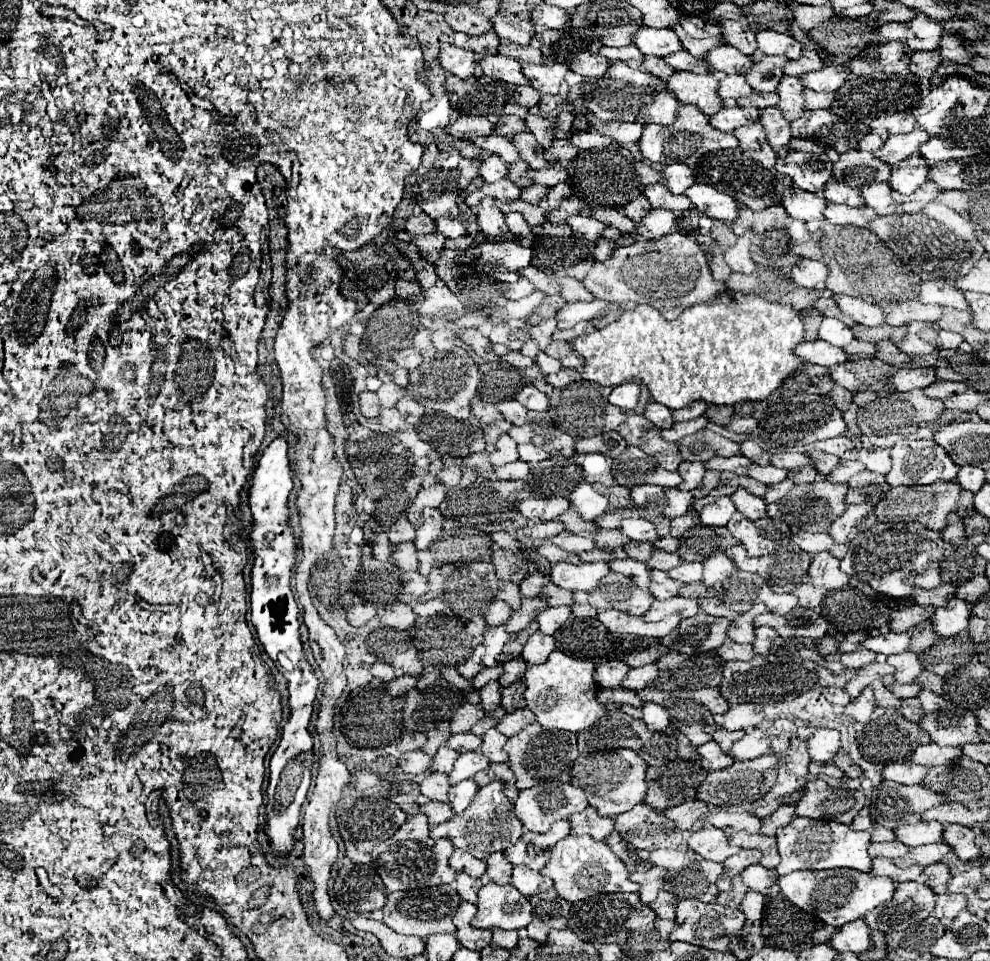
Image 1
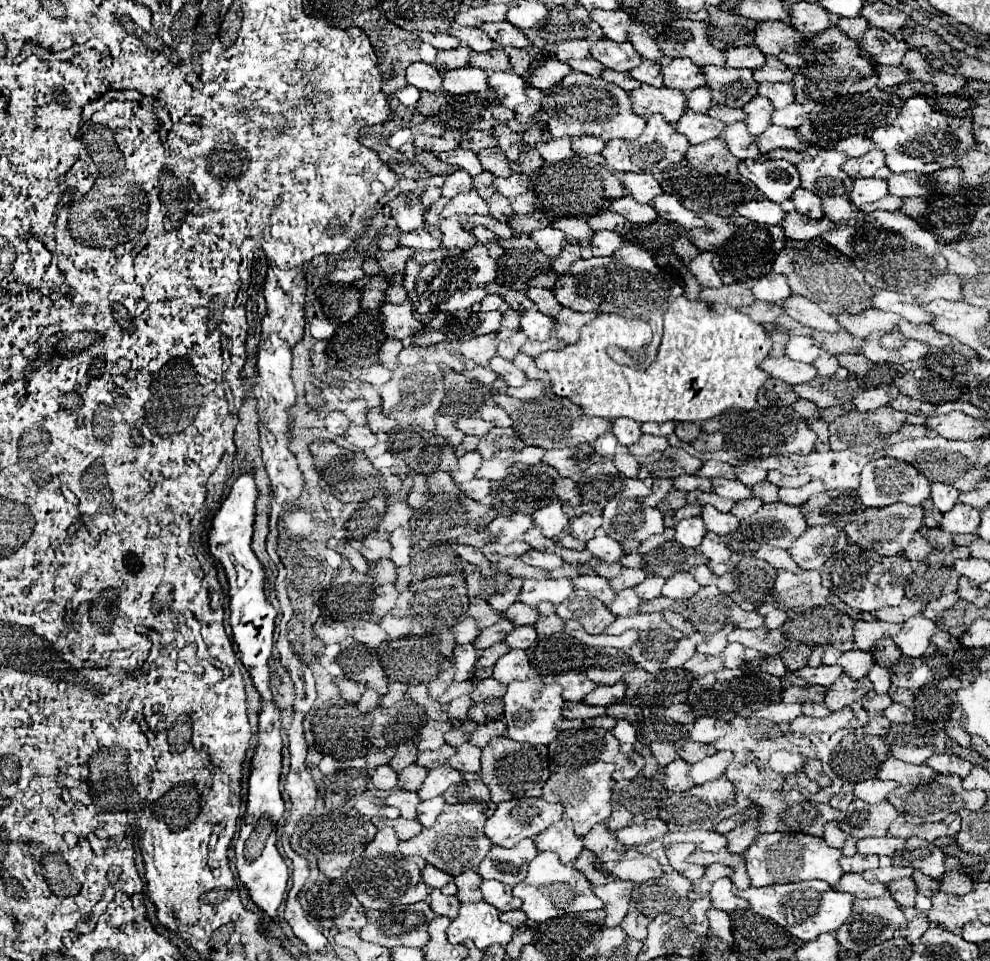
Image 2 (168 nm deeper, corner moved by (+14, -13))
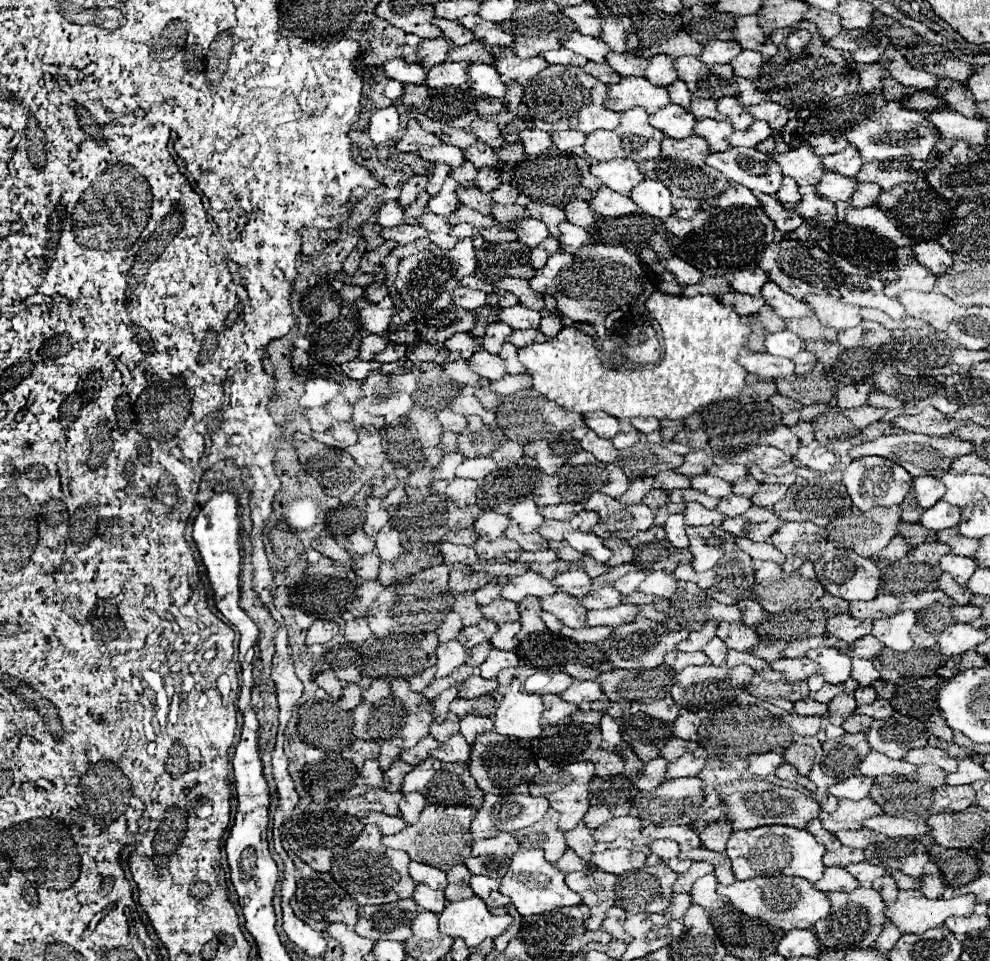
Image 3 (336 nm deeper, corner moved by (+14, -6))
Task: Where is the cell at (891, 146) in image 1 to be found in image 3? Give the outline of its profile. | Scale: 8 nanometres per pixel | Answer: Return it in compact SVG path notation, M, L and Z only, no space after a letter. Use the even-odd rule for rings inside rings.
M846 147L840 153L822 157L822 165L826 171L834 171L834 173L840 173L846 177L854 177L862 167L862 159L854 147Z

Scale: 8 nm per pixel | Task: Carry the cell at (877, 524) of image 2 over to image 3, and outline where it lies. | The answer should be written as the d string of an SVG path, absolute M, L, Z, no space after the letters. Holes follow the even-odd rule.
M898 505L874 507L866 513L862 513L856 507L850 507L848 511L844 511L844 515L836 517L832 523L828 523L826 533L828 533L830 541L836 541L840 547L852 549L854 553L858 553L862 557L872 557L874 553L882 551L890 543L890 539L896 535L898 523L900 523L900 507Z

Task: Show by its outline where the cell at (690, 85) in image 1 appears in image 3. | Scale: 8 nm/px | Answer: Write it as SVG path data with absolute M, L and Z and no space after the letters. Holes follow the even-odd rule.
M622 77L616 85L608 85L608 99L604 101L604 107L612 111L642 107L652 113L668 103L670 99L664 87L652 87L652 83L646 83L644 77Z

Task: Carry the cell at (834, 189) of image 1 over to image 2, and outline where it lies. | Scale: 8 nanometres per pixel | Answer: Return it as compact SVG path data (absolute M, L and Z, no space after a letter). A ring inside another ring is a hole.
M804 188L796 190L796 194L792 196L792 202L800 214L806 214L810 218L822 218L824 216L824 208L822 208L820 198L810 190L804 190Z

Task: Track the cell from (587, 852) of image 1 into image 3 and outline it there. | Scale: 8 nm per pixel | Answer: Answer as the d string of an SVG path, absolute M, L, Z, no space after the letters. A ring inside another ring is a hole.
M518 849L512 855L510 869L504 875L498 891L512 899L520 915L536 915L540 911L552 911L574 903L580 905L580 897L574 895L574 891L570 891L568 885L564 883L564 873L558 871L552 863L548 863L540 849Z

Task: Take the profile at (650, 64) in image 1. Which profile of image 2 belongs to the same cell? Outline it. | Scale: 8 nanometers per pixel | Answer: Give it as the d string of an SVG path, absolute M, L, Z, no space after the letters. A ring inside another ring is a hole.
M606 70L606 74L602 74L606 80L610 80L610 82L614 82L614 84L618 84L620 88L624 88L624 90L634 90L634 88L638 88L640 86L640 82L638 80L634 80L628 72L614 72L614 70Z

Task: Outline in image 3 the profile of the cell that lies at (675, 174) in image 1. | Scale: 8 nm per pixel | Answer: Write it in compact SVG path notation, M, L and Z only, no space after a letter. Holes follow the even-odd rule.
M588 159L590 163L590 173L602 181L602 185L606 185L608 189L616 191L616 193L624 193L628 195L628 191L644 181L646 177L638 171L636 161L632 159L610 159L610 161L596 161L596 159Z

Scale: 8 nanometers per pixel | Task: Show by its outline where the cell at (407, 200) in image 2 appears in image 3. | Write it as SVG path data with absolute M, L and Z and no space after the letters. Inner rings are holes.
M386 201L384 205L380 205L380 209L376 211L376 223L380 227L396 227L402 223L402 215L404 215L404 209L394 203L394 201Z

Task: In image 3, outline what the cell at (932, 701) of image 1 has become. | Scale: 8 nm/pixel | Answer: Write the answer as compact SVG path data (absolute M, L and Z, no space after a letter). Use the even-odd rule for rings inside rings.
M876 699L874 703L870 703L870 705L862 705L862 707L856 709L858 715L868 715L868 717L872 717L872 719L884 719L884 717L890 717L892 711L894 711L894 709L892 709L890 701L886 701L886 699Z

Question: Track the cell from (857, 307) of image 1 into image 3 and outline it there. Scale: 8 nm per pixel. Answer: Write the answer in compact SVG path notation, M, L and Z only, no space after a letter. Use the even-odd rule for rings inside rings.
M766 281L762 285L762 291L760 295L764 297L764 301L784 319L790 319L790 317L808 317L812 315L812 309L808 307L808 303L784 293L780 287L776 287L776 283L772 281Z

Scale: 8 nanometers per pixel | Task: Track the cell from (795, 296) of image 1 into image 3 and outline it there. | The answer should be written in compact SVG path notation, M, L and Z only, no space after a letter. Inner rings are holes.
M730 291L730 293L722 295L722 297L720 297L720 303L734 307L738 315L754 315L754 313L764 305L764 301L762 301L762 299L758 299L758 297L750 297L750 295L736 295L734 291Z

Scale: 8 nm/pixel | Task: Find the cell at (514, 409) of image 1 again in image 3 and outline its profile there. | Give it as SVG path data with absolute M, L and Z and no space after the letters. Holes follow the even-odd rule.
M442 409L442 411L438 411L436 417L438 417L438 421L442 423L442 427L444 427L446 431L460 433L460 431L466 427L466 419L464 419L462 415L450 411L450 409Z

